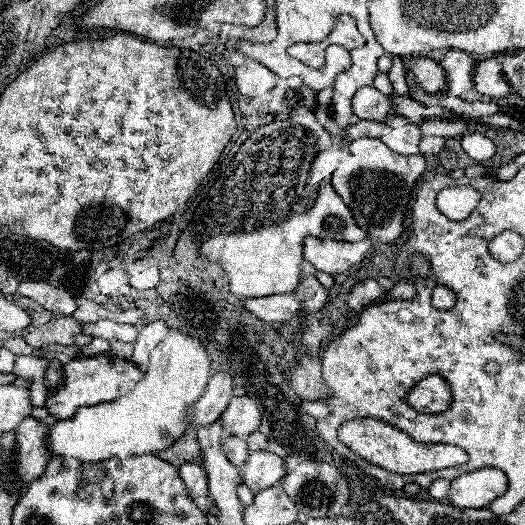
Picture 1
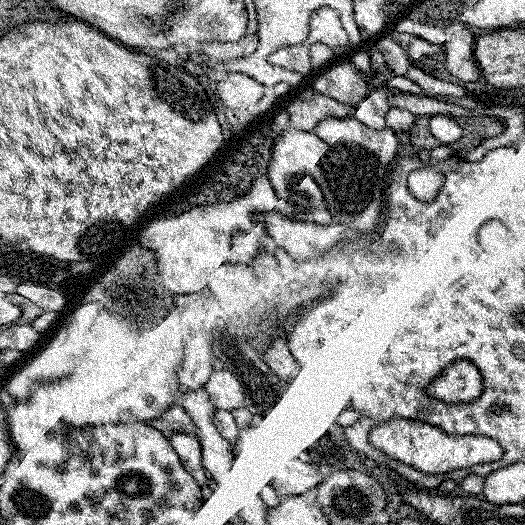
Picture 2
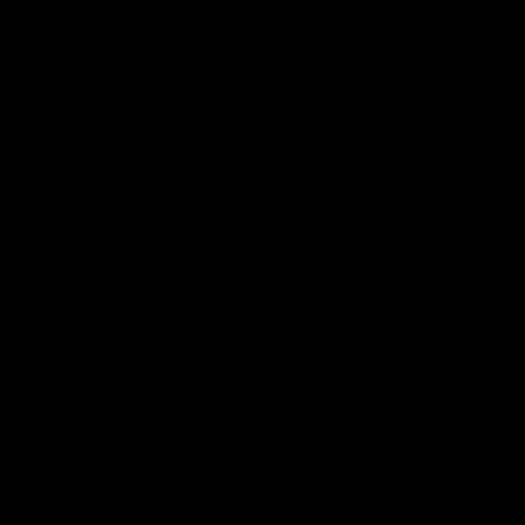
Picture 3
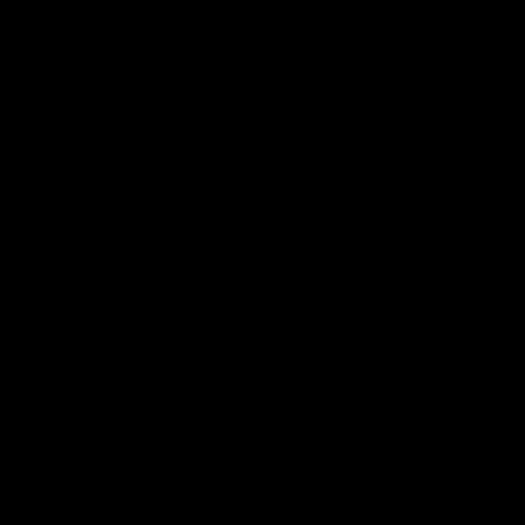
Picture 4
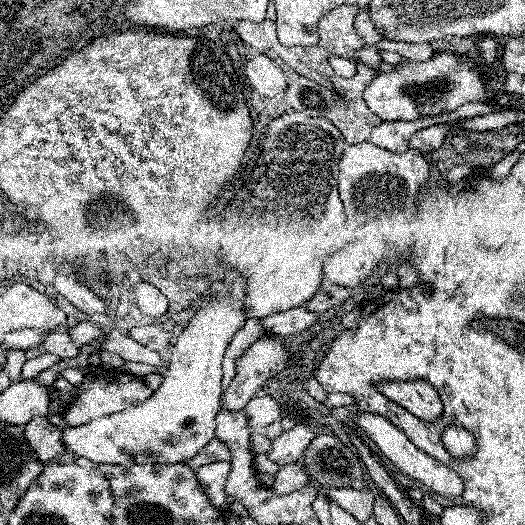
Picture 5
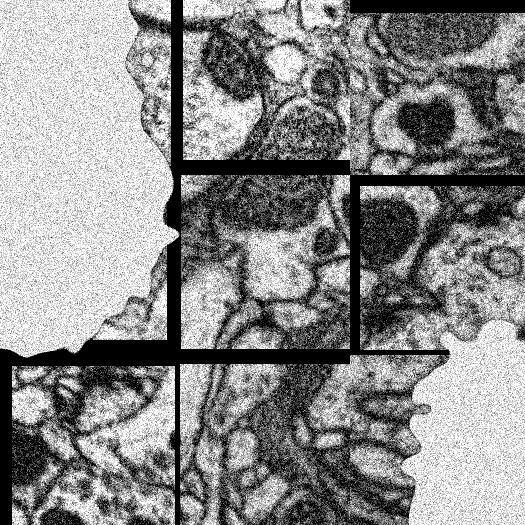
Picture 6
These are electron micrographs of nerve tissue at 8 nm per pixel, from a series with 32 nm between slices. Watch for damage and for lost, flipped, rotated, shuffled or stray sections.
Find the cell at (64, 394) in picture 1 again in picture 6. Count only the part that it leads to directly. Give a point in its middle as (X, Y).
(111, 398)

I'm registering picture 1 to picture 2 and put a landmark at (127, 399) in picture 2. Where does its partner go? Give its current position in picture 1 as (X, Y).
(146, 436)

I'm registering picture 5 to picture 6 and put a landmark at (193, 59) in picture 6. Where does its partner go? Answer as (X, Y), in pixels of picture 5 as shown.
(181, 67)

